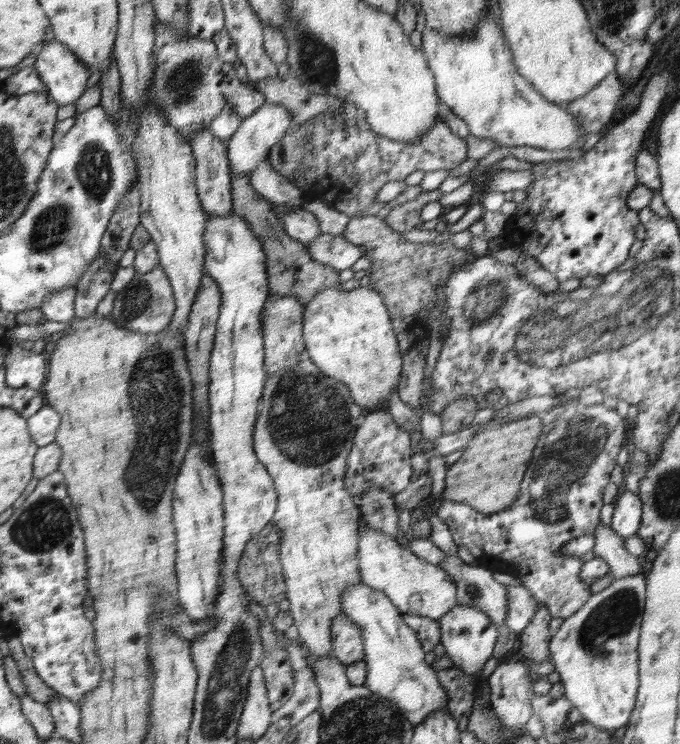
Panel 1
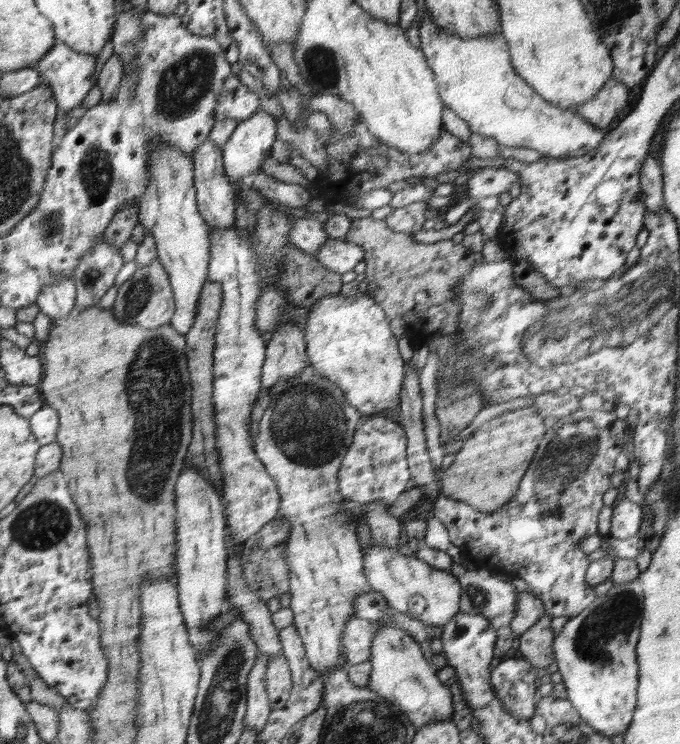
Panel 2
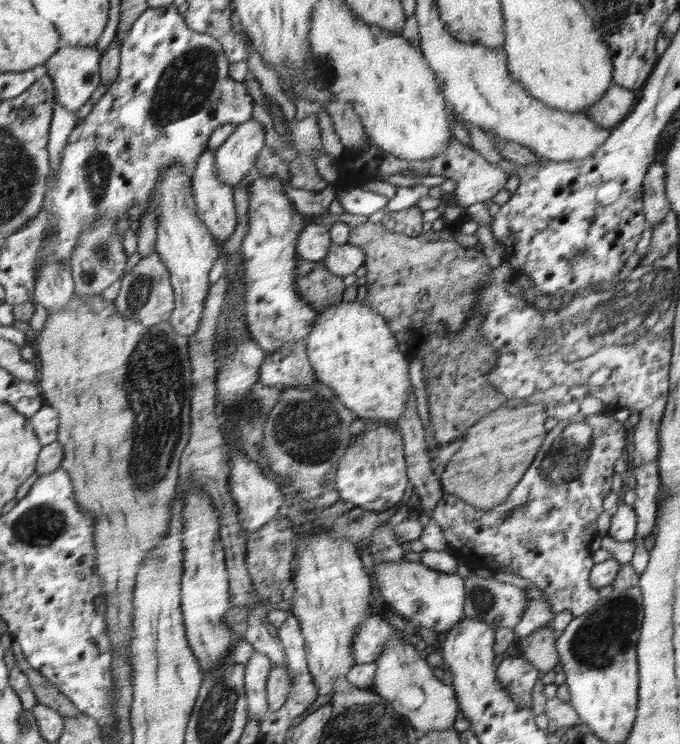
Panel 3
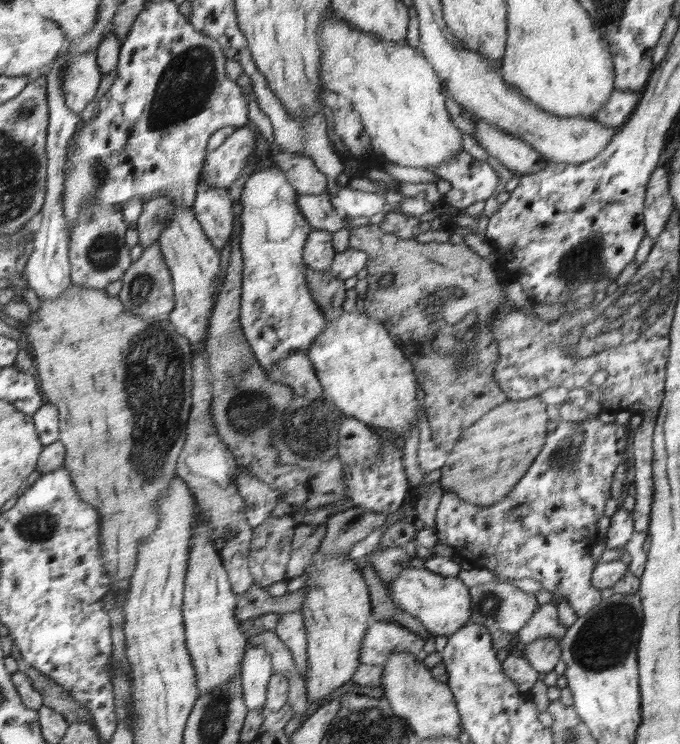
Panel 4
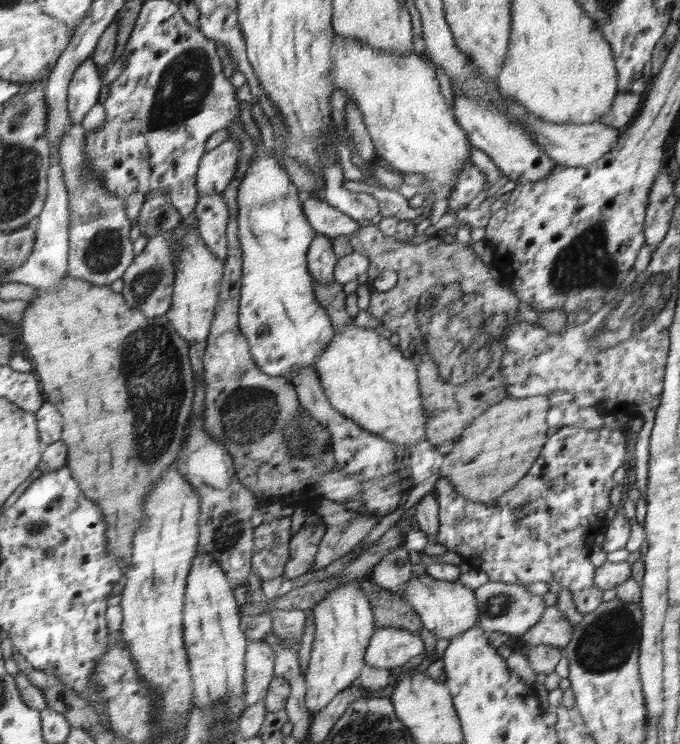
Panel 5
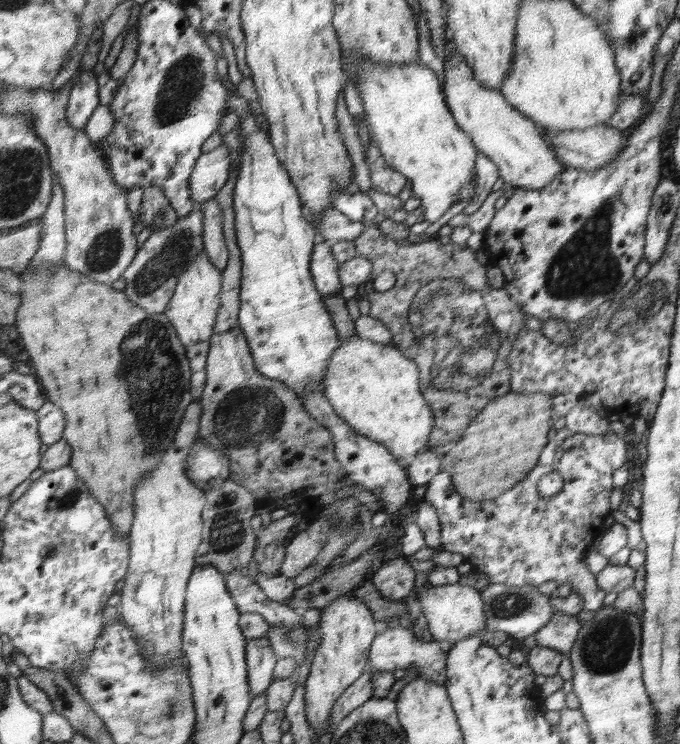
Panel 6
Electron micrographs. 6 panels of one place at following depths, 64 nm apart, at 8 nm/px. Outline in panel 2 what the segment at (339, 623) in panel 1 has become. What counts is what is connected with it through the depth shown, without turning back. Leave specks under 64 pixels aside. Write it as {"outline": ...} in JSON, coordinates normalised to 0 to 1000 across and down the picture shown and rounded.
{"outline":[[[518,831],[504,848],[504,882],[510,894],[521,895],[544,887],[544,867],[557,843],[551,836]]]}

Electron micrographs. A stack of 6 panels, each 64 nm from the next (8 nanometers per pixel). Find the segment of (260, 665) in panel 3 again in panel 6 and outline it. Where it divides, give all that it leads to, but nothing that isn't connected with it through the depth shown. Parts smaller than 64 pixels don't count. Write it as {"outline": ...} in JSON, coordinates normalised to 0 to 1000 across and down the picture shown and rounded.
{"outline":[[[394,858],[365,860],[363,903],[371,942],[393,929],[403,913],[404,892],[409,890],[409,882],[400,875]]]}

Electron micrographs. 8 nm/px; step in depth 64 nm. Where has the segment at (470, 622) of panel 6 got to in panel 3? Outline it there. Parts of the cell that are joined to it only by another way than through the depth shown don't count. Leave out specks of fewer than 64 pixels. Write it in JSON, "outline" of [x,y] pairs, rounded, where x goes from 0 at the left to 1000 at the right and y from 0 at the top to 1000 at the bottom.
{"outline":[[[597,750],[582,757],[550,751],[547,763],[550,763],[550,785],[562,796],[571,816],[576,816],[585,825],[609,837],[656,852],[685,828],[682,782],[671,770],[641,767],[621,755],[604,755]]]}

